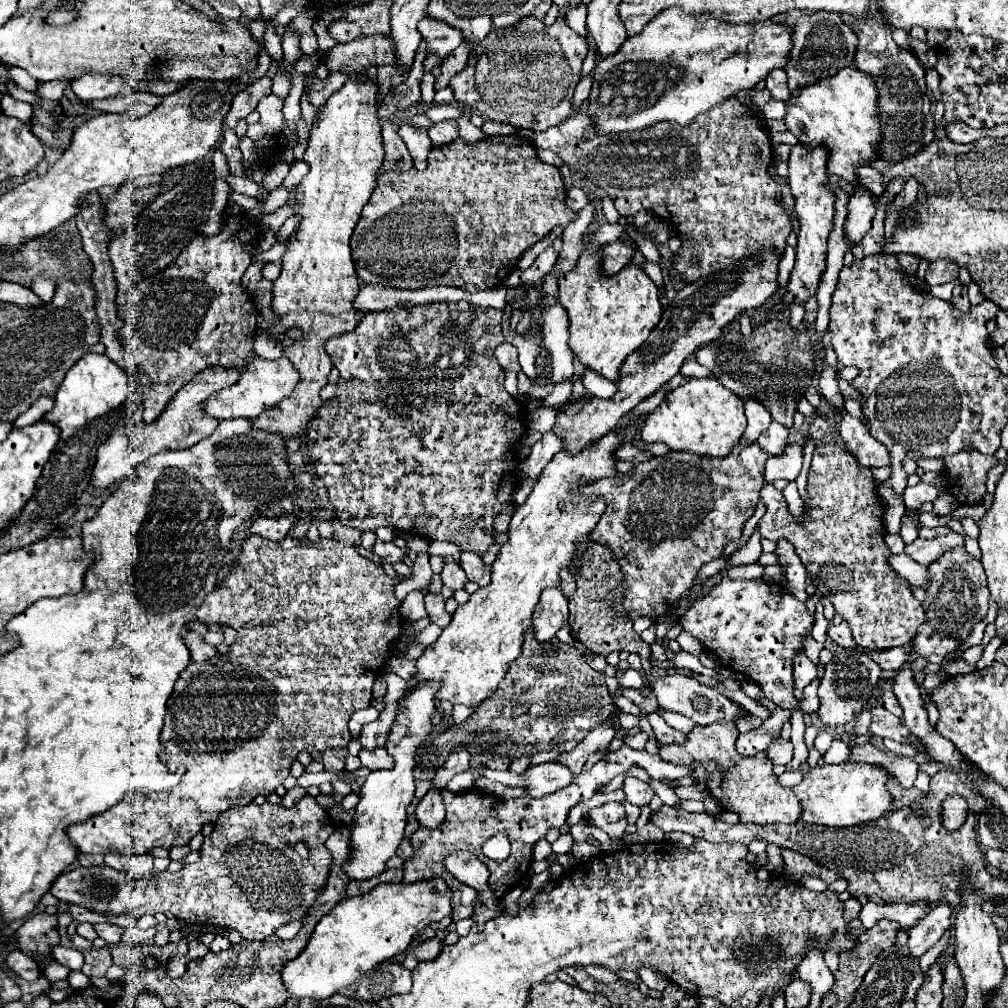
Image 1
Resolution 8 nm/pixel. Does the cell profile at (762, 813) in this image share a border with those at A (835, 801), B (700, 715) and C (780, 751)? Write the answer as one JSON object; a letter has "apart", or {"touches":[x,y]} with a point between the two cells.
{"A":{"touches":[799,802]},"B":{"touches":[715,721]},"C":{"touches":[768,758]}}

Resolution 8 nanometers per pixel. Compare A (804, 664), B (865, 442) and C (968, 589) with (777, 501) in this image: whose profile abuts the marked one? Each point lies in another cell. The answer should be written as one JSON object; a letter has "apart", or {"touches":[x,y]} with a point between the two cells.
{"A":"apart","B":{"touches":[854,456]},"C":{"touches":[924,614]}}

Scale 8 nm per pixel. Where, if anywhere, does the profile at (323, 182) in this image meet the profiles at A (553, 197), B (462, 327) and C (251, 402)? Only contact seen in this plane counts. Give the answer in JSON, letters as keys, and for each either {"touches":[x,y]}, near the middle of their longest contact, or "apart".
{"A":{"touches":[354,231]},"B":{"touches":[334,336]},"C":{"touches":[292,390]}}

